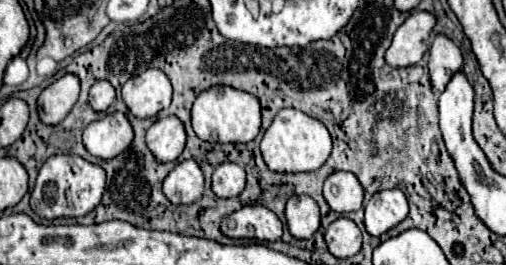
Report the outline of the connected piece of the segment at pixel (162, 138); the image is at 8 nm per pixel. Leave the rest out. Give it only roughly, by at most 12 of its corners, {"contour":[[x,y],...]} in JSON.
{"contour":[[167,116],[147,130],[157,162],[173,162],[185,148],[185,128]]}

